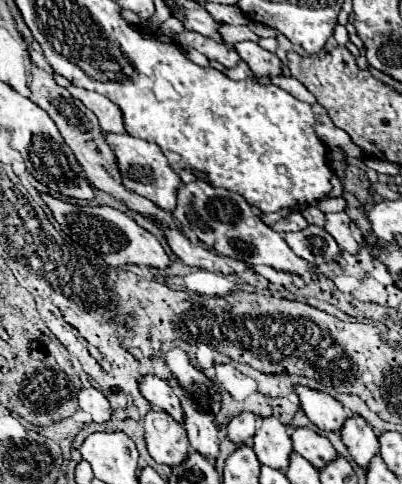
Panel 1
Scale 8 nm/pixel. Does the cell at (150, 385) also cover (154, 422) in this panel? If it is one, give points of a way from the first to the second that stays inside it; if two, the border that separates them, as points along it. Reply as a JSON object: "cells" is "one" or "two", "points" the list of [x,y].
{"cells":"two","points":[[152,408],[165,410],[176,422],[183,423]]}

